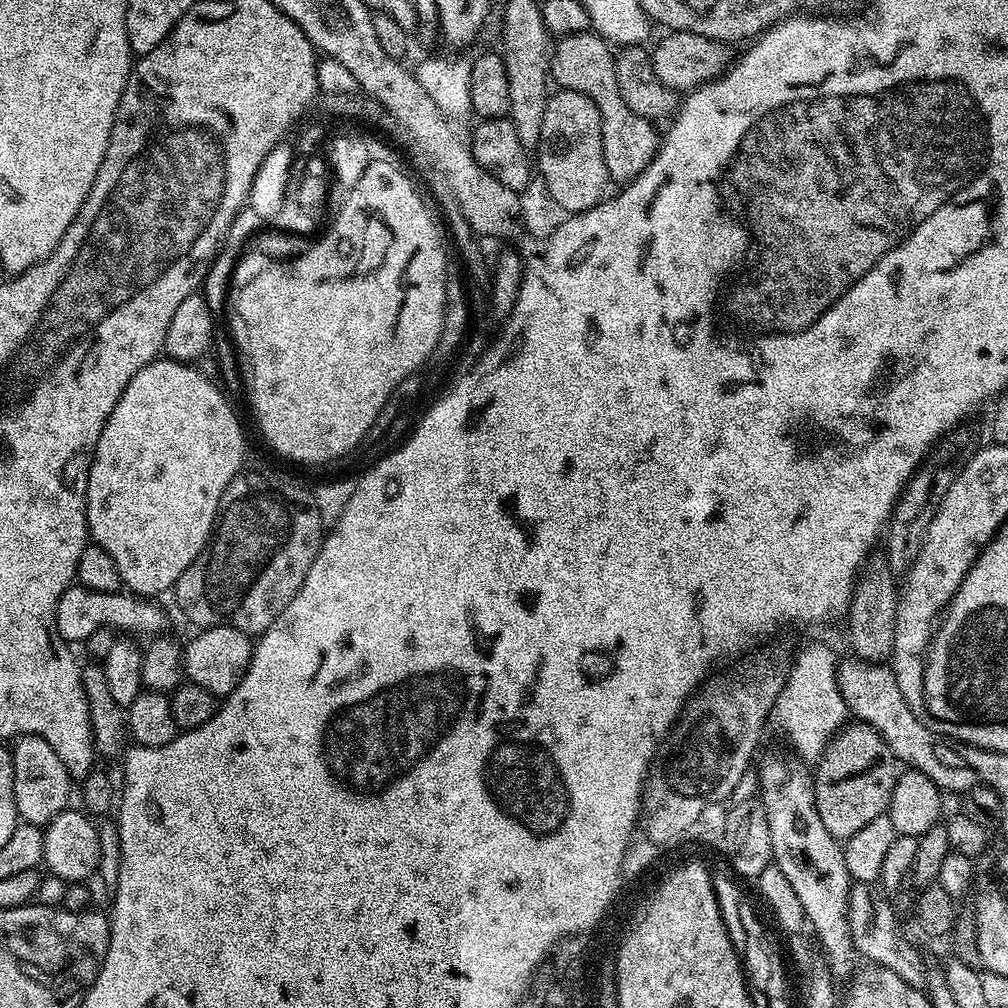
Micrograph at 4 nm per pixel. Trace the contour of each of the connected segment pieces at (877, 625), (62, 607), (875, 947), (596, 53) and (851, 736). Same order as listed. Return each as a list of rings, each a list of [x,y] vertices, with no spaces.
[[[873,555],[861,569],[846,613],[853,652],[859,659],[882,662],[891,657],[894,628],[897,626],[899,587],[895,573],[889,570],[885,555]]]
[[[79,582],[73,583],[56,603],[56,629],[60,637],[69,642],[84,642],[99,628],[110,628],[120,634],[137,632],[143,638],[152,638],[165,631],[164,612],[151,599],[124,590],[99,592],[83,588]]]
[[[857,883],[848,893],[848,925],[852,935],[852,946],[857,957],[865,956],[868,964],[877,964],[898,974],[907,985],[922,990],[927,987],[929,967],[926,966],[920,952],[904,940],[900,933],[900,924],[896,921],[896,912],[888,904],[876,904],[872,897],[873,889],[867,884]]]
[[[579,32],[559,37],[555,41],[554,51],[550,56],[550,76],[561,89],[569,88],[578,94],[586,94],[598,106],[602,118],[602,154],[606,158],[606,170],[609,181],[623,186],[634,179],[656,157],[660,148],[661,133],[656,133],[657,125],[634,114],[630,106],[622,99],[622,90],[618,90],[618,74],[613,45],[595,32]]]
[[[850,722],[840,729],[829,741],[813,773],[818,816],[831,836],[843,842],[862,830],[867,822],[885,815],[897,775],[895,756],[872,727]]]

